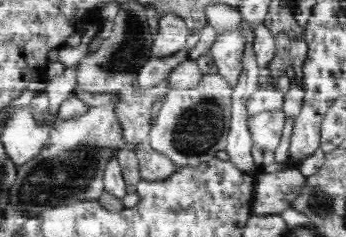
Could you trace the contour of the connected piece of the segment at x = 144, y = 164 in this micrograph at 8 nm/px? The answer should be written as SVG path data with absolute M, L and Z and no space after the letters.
M149 136L133 144L132 147L140 161L142 178L148 181L163 179L178 167L173 160L152 146Z

